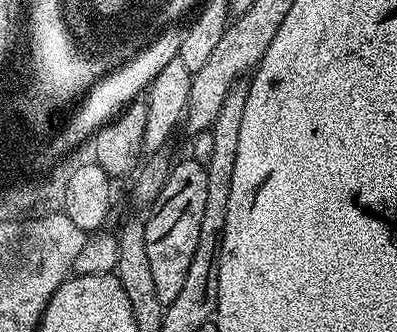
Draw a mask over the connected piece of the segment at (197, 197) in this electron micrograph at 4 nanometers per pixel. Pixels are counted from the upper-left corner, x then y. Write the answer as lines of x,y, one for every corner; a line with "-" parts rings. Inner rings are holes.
186,158
172,165
169,176
157,199
151,205
149,218
144,221
148,261
151,262
152,281
159,302
168,306
175,302
191,258
195,258
195,246
199,246
199,222
203,222
203,210
207,203
207,174
205,165
198,160

